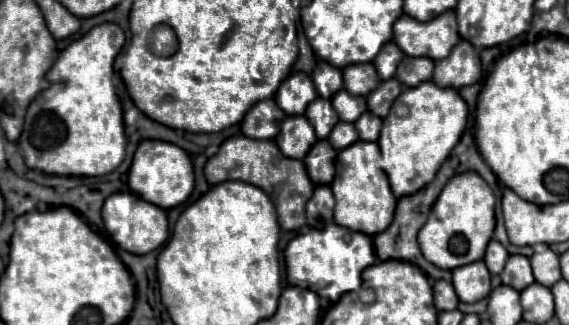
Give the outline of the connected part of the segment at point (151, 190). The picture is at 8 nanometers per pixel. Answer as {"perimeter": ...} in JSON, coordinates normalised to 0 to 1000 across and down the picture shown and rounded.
{"perimeter":[[[251,431],[234,480],[234,505],[227,517],[227,578],[251,615],[283,634],[290,646],[315,634],[325,622],[339,585],[343,542],[334,474],[322,455],[290,437],[290,431]]]}

